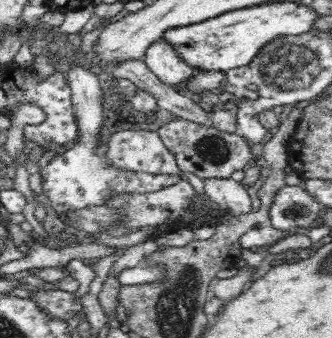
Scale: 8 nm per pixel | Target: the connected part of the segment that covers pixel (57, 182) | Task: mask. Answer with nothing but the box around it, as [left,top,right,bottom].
[40,53,179,226]

